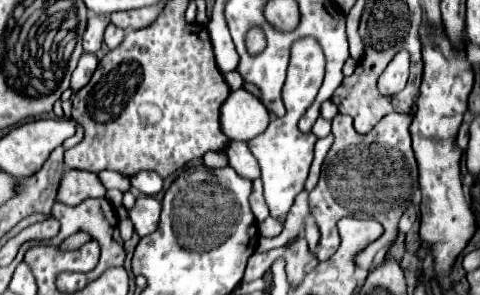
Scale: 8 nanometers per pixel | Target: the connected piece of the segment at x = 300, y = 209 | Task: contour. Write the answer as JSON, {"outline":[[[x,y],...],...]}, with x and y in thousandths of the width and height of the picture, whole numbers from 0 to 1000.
{"outline":[[[629,647],[600,736],[596,736],[596,769],[592,783],[579,797],[579,803],[567,803],[567,810],[550,810],[542,803],[538,831],[533,831],[533,851],[558,851],[558,844],[571,844],[571,837],[592,837],[600,817],[608,817],[613,803],[629,797],[633,776],[638,776],[638,749],[646,742],[646,695],[642,695],[642,647]]]}

